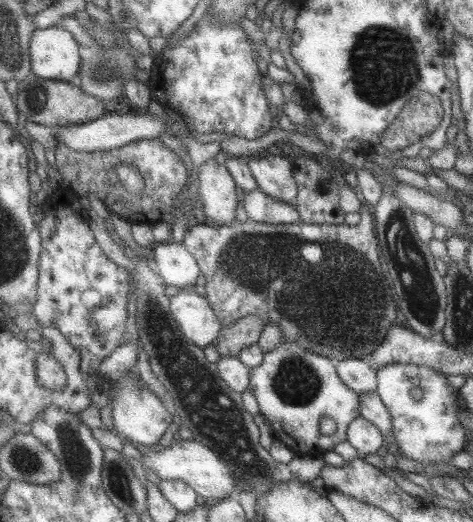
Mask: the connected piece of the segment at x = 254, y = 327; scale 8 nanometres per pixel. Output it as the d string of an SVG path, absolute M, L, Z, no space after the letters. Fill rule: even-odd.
M255 315L240 317L232 325L221 328L221 332L211 344L222 356L236 356L243 347L258 344L259 335L264 326Z

